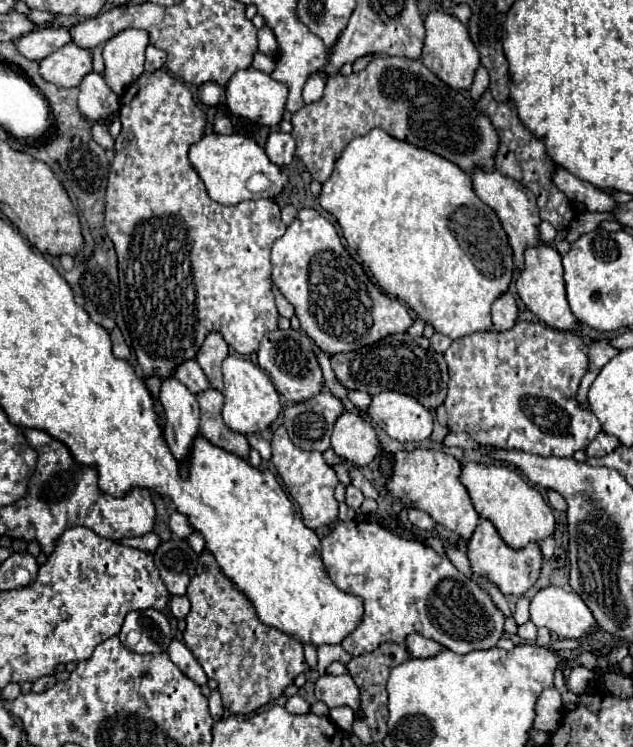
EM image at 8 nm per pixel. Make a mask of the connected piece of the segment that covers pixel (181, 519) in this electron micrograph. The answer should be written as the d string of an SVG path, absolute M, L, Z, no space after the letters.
M172 513L170 515L170 531L174 537L188 539L188 535L192 533L192 527L188 525L188 519L182 513Z

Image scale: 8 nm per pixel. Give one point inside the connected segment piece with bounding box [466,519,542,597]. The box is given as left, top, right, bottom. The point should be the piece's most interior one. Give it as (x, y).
(513, 572)

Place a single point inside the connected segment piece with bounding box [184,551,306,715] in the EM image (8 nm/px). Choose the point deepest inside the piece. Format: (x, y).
(252, 664)

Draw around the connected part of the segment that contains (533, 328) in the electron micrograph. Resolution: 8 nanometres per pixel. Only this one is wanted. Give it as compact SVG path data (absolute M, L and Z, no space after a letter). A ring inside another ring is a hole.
M518 321L512 329L502 331L502 333L496 333L496 331L478 331L478 333L470 333L466 337L454 339L452 345L448 347L448 351L444 353L444 359L448 363L448 375L450 375L448 395L446 395L446 401L444 401L446 411L448 411L448 427L450 427L450 431L456 431L456 433L460 433L460 431L468 433L470 439L474 439L476 443L492 445L492 447L518 449L518 451L526 451L526 453L534 453L534 455L542 455L542 457L550 457L550 455L556 455L556 457L572 457L576 451L586 449L596 439L596 435L602 431L600 421L596 419L596 415L590 409L584 409L580 405L580 401L576 399L580 381L582 381L584 373L588 371L590 361L588 361L588 345L584 345L582 339L578 335L574 335L572 331L558 331L558 329L548 327L544 323Z

